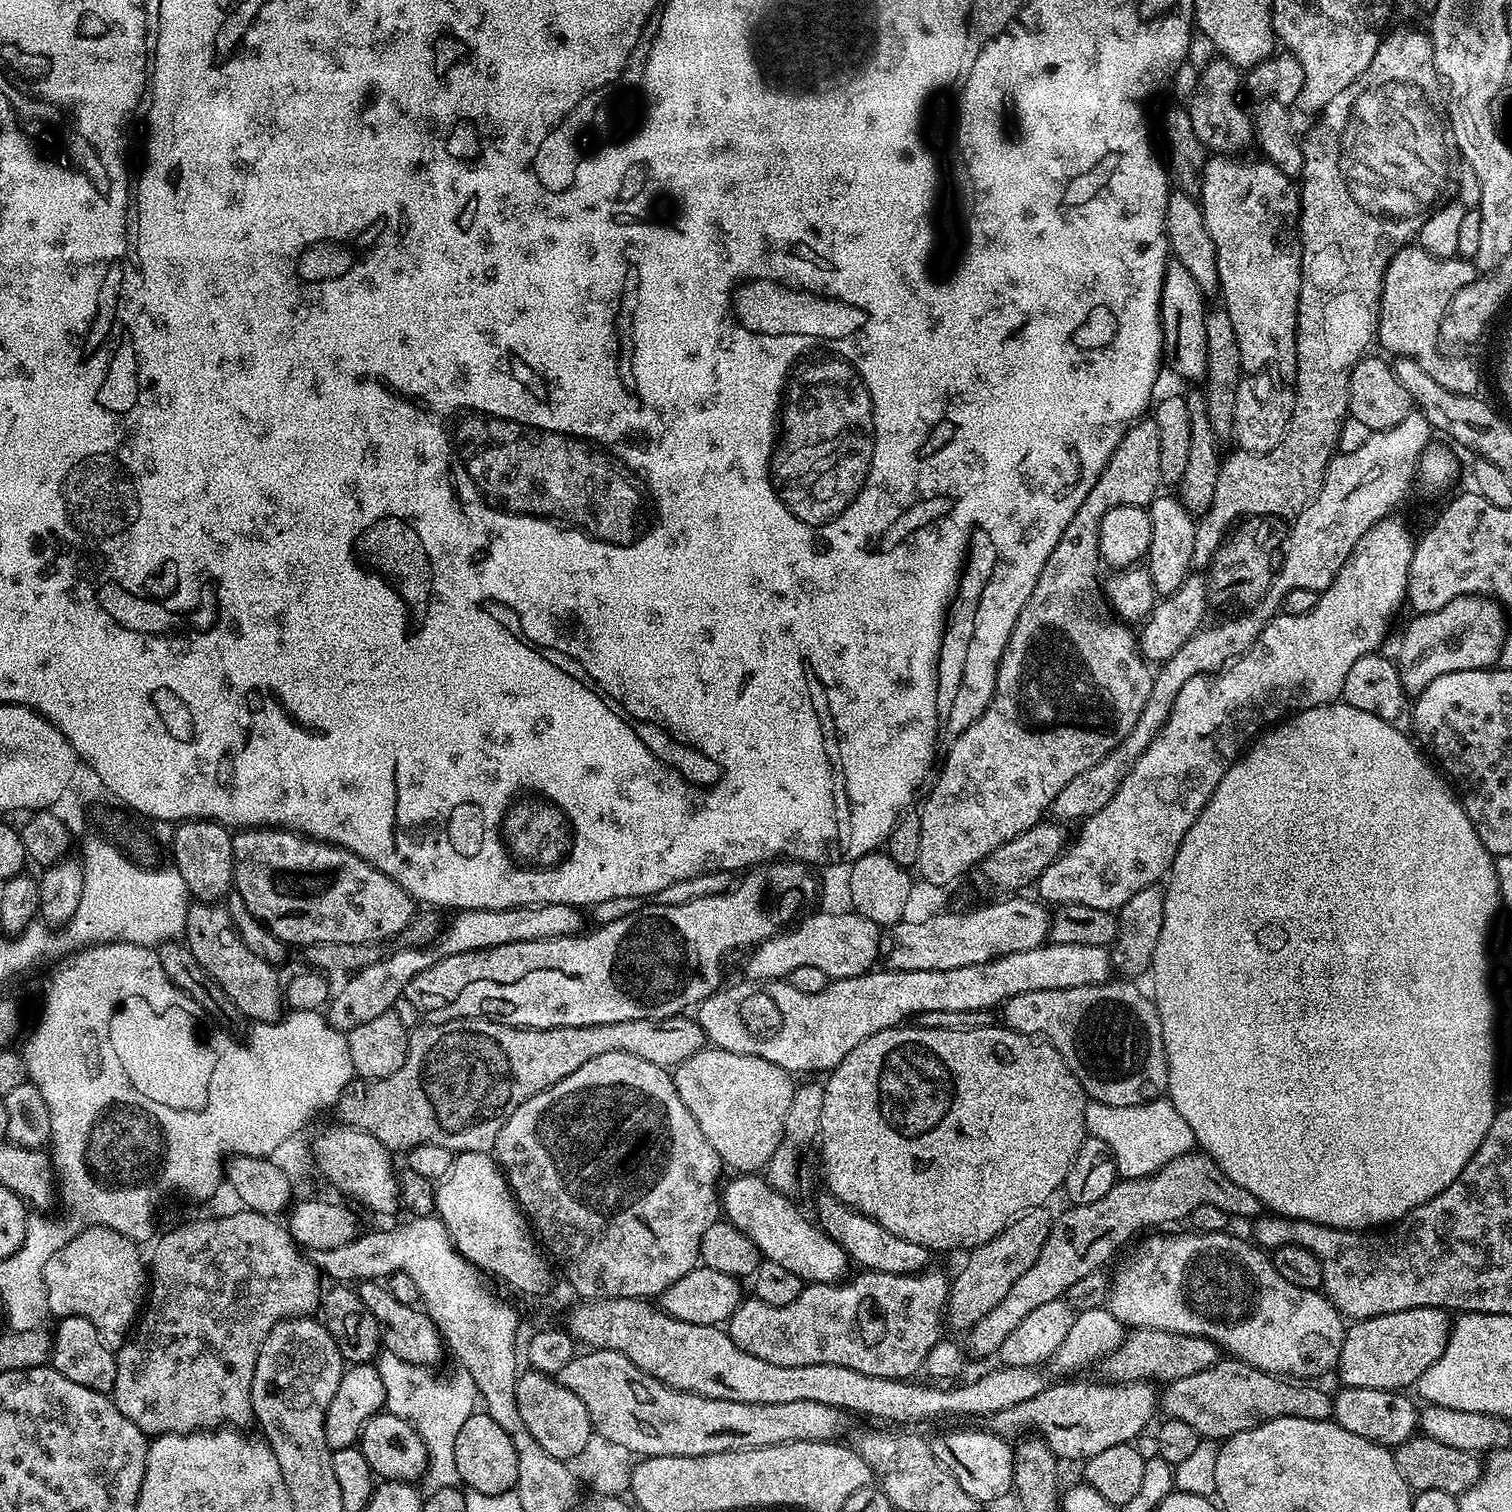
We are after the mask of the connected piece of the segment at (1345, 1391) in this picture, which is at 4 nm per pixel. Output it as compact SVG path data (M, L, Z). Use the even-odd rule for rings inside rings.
M1341 1387L1332 1401L1332 1415L1342 1430L1350 1430L1350 1434L1358 1434L1358 1438L1366 1438L1375 1444L1382 1444L1394 1450L1402 1442L1406 1442L1418 1432L1418 1408L1403 1391L1370 1390L1369 1388Z

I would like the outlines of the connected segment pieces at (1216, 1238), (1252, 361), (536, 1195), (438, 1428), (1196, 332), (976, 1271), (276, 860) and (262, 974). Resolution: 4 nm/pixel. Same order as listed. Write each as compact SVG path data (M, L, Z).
M1184 1230L1177 1236L1152 1234L1149 1240L1141 1239L1141 1244L1125 1258L1116 1276L1114 1272L1111 1277L1106 1301L1108 1311L1132 1330L1153 1328L1206 1338L1229 1357L1251 1368L1271 1372L1273 1376L1316 1378L1312 1376L1331 1373L1340 1361L1346 1331L1340 1311L1323 1291L1302 1290L1302 1286L1286 1282L1286 1278L1274 1270L1267 1251L1230 1233L1228 1230L1214 1233Z
M1212 154L1203 161L1202 171L1200 173L1200 186L1198 189L1198 203L1202 214L1204 215L1204 221L1206 222L1206 230L1210 234L1210 242L1214 242L1214 254L1216 255L1216 265L1218 266L1218 278L1220 279L1220 286L1218 289L1218 296L1221 296L1222 307L1228 312L1230 316L1231 325L1234 326L1234 332L1237 334L1238 349L1241 351L1241 366L1243 371L1248 374L1264 374L1273 372L1276 376L1288 376L1288 378L1295 377L1296 374L1296 311L1298 310L1298 298L1300 297L1300 193L1297 185L1294 183L1293 177L1282 174L1280 170L1268 160L1263 158L1257 158L1257 160L1244 160L1248 158L1237 158L1232 154Z
M598 1054L598 1058L590 1058L586 1066L578 1066L578 1070L562 1078L562 1082L544 1088L538 1094L534 1094L534 1098L522 1102L522 1106L518 1106L518 1110L514 1110L514 1114L506 1118L506 1126L498 1130L494 1159L504 1177L508 1179L512 1193L534 1229L543 1251L555 1261L558 1268L560 1263L569 1286L580 1295L577 1296L580 1298L659 1298L667 1288L674 1286L674 1282L678 1282L678 1278L682 1278L682 1274L690 1274L690 1270L697 1268L702 1234L706 1234L706 1230L710 1230L710 1226L717 1223L722 1216L720 1156L714 1150L714 1146L706 1142L706 1134L702 1134L698 1122L694 1122L694 1114L690 1114L682 1098L678 1098L676 1083L672 1081L672 1072L662 1066L654 1066L654 1062L646 1062L646 1058L634 1058L634 1054Z
M387 1351L377 1357L376 1369L382 1378L385 1409L410 1422L427 1446L428 1471L424 1475L425 1481L428 1480L431 1487L457 1487L460 1475L454 1455L455 1441L463 1423L478 1406L478 1393L469 1372L456 1368L446 1377L438 1376L429 1367L400 1360Z
M1175 258L1169 259L1164 267L1164 277L1162 278L1160 294L1160 329L1164 339L1163 359L1172 367L1172 372L1176 376L1181 376L1184 380L1203 381L1207 374L1207 348L1206 348L1206 313L1205 293L1200 291L1200 287L1186 266L1178 262Z
M1041 1206L1017 1216L990 1242L967 1253L968 1261L961 1266L960 1273L956 1277L953 1275L950 1280L946 1309L949 1329L972 1329L982 1318L986 1318L986 1314L990 1314L990 1310L994 1310L994 1306L998 1306L998 1302L1002 1302L1002 1298L1006 1298L1006 1294L1010 1294L1014 1282L1018 1282L1018 1278L1022 1278L1022 1274L1026 1274L1026 1270L1038 1262L1042 1246L1046 1246L1046 1238L1052 1229L1053 1217L1048 1216L1048 1210Z
M241 828L232 837L232 857L234 858L234 890L246 902L250 914L254 919L263 922L266 927L273 932L277 938L283 940L285 945L303 946L306 944L317 944L318 942L352 942L354 944L380 944L388 940L391 936L399 937L404 928L411 922L413 916L418 911L417 901L398 882L391 880L382 870L378 870L370 862L366 862L358 854L348 852L344 848L339 848L337 844L327 844L324 840L313 840L310 836L305 836L303 832L290 832L286 828Z
M203 902L189 903L186 914L186 926L183 939L186 941L194 958L202 962L202 970L210 974L226 990L230 1002L240 1011L241 1017L257 1024L275 1024L281 1019L286 1005L282 995L282 976L275 967L266 960L260 960L246 942L236 933L227 907L219 903L205 904Z

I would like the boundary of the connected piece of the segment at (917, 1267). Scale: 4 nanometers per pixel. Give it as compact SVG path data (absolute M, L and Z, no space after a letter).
M824 1194L820 1200L818 1224L830 1239L844 1247L853 1265L861 1264L861 1269L882 1274L914 1274L929 1267L928 1249L914 1242L906 1242L906 1238L898 1238L898 1234L890 1234L890 1230L878 1226L878 1222L866 1218L860 1212L853 1212L831 1194Z

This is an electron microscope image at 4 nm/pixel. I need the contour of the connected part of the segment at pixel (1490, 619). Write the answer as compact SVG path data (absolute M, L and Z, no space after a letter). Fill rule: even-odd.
M1459 596L1454 598L1454 602L1446 602L1446 606L1438 610L1413 615L1413 620L1404 628L1400 653L1394 656L1394 663L1400 671L1400 684L1405 693L1412 698L1419 696L1422 690L1426 690L1426 686L1430 686L1430 682L1434 682L1434 678L1442 678L1442 674L1493 667L1500 659L1504 638L1510 632L1504 615L1505 609L1487 596Z

